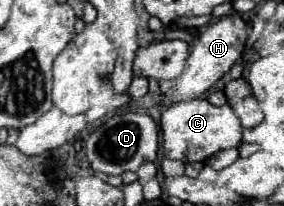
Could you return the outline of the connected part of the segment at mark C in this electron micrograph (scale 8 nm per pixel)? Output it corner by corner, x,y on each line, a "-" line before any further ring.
205,98
179,102
169,106
161,114
161,130
163,130
163,156
171,160
179,160
183,164
203,162
211,154
225,148
241,146
241,124
233,114
231,106
213,106

